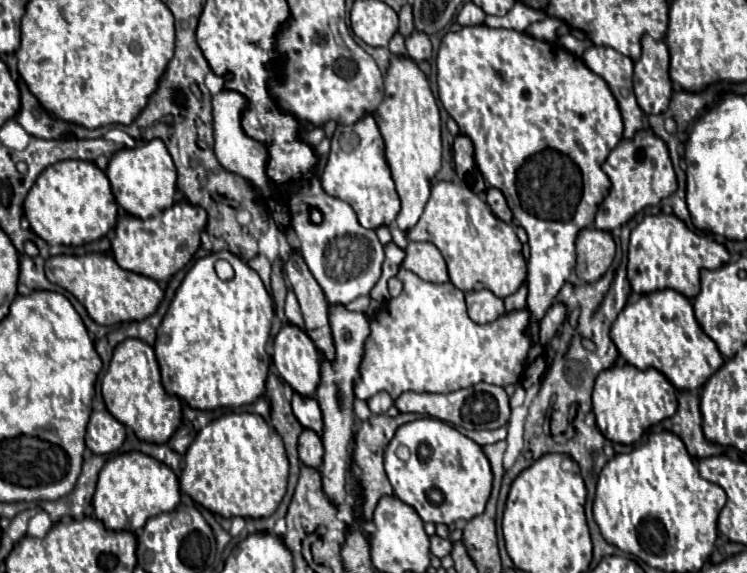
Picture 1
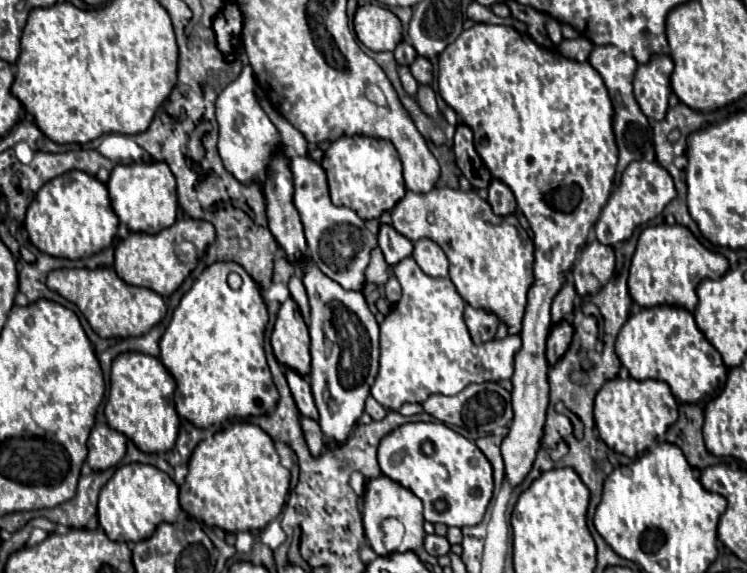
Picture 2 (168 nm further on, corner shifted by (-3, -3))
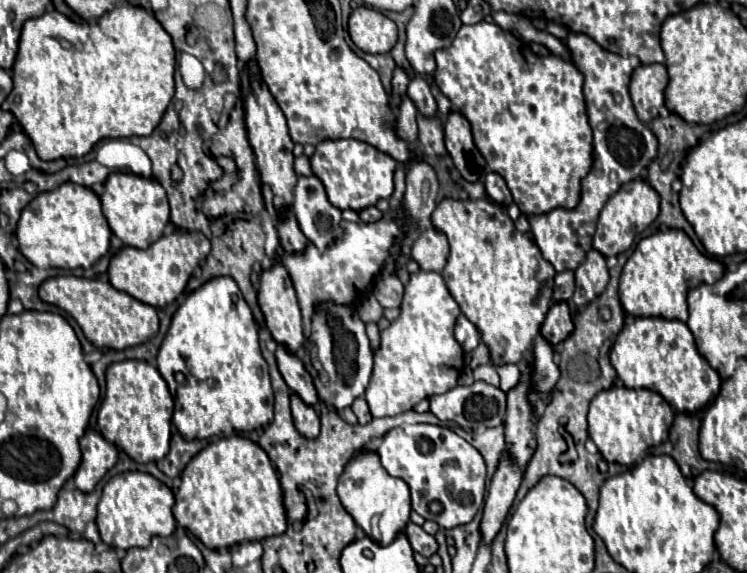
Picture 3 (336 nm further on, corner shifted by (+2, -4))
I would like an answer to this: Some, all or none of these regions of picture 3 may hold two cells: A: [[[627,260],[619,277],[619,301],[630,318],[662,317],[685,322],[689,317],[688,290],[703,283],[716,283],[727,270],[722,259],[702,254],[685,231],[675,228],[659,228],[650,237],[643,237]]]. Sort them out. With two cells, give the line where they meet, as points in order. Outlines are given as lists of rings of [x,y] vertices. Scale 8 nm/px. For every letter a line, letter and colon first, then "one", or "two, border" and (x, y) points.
A: one

